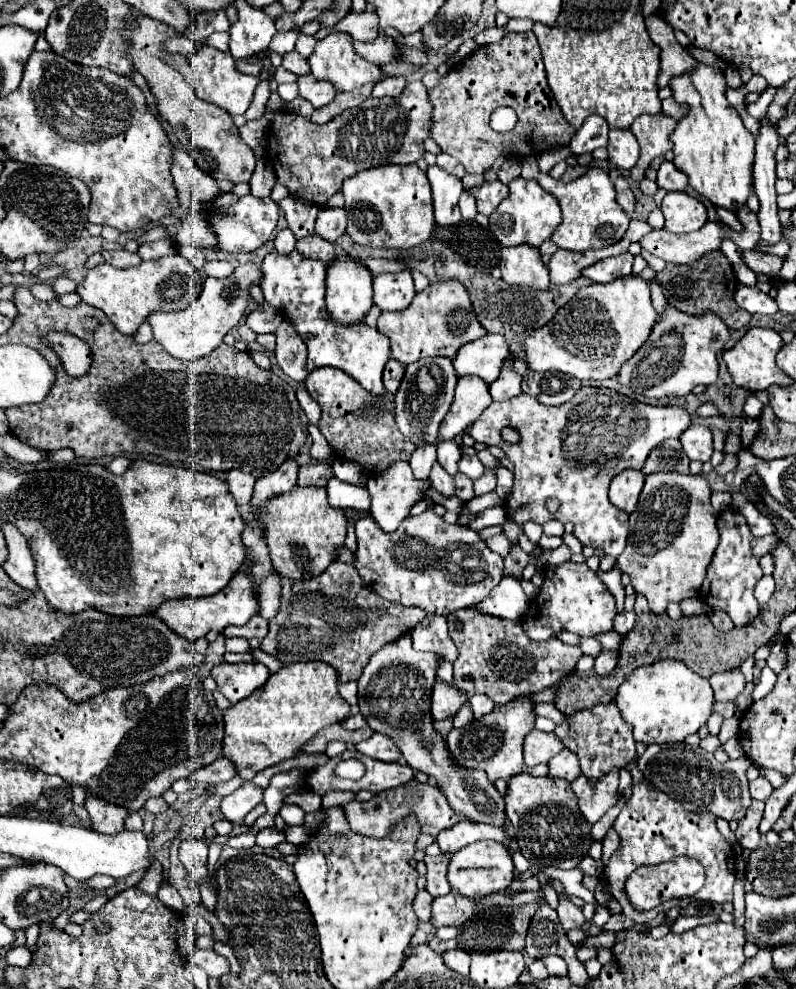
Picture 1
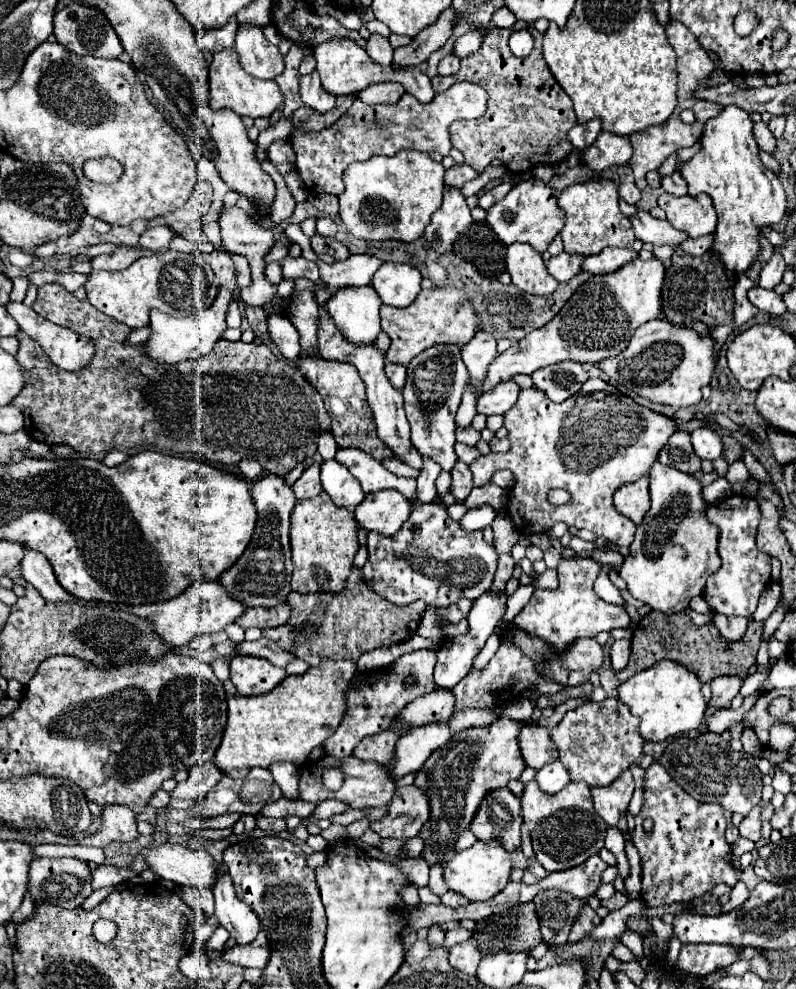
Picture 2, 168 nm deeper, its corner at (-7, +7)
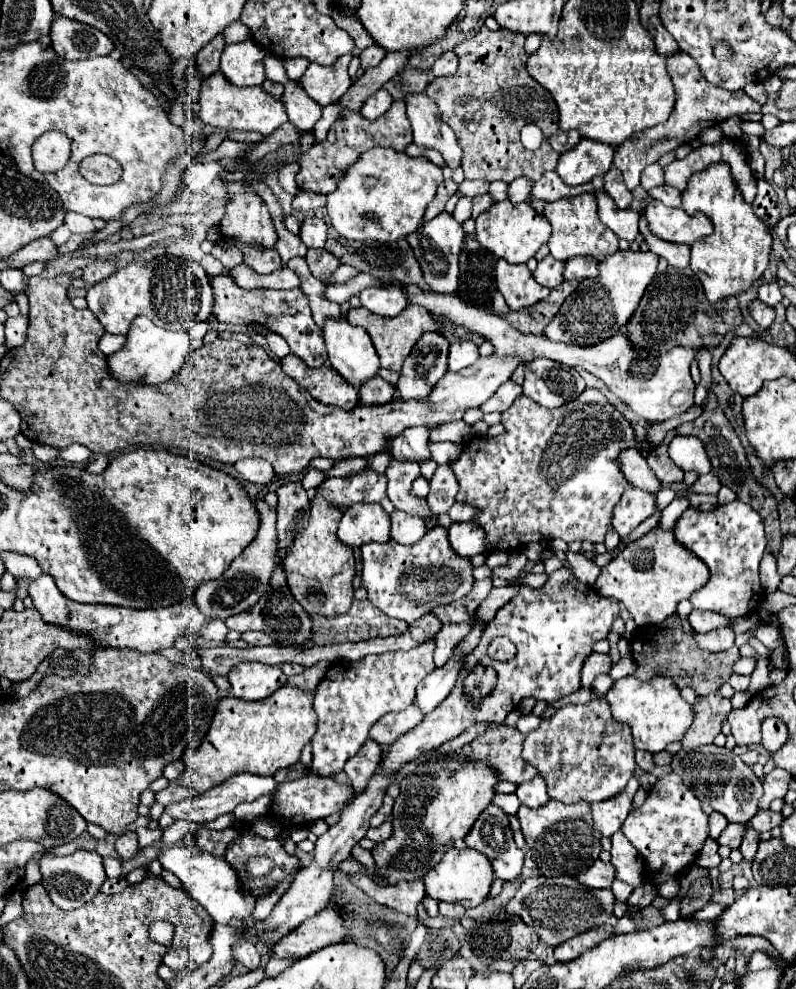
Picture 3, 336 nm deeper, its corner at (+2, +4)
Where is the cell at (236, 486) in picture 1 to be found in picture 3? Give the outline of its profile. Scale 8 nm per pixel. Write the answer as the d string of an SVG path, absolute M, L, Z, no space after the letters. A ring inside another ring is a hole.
M241 459L239 463L235 463L235 467L247 481L259 485L267 485L275 477L271 463L267 463L265 459Z

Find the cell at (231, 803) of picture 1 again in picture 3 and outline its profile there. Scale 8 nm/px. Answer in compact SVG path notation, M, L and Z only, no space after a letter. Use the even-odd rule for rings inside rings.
M239 773L231 779L227 779L227 783L221 783L219 787L213 787L211 791L197 795L193 799L187 801L179 801L179 803L171 803L165 807L165 813L171 815L173 819L185 819L185 821L193 821L193 823L205 823L205 821L213 821L223 813L231 813L239 803L243 801L255 801L257 797L265 795L265 793L273 793L277 787L273 777L261 777L261 775L251 775L251 773Z

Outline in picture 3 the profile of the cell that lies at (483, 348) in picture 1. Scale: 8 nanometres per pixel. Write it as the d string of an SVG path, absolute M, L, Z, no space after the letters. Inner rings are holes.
M455 341L449 347L449 371L459 371L469 367L479 359L477 345L473 341Z

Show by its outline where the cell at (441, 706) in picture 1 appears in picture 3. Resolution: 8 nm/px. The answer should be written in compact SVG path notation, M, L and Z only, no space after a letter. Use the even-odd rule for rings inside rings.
M411 705L401 713L383 715L383 719L379 719L379 723L375 723L375 727L371 729L369 737L383 749L387 749L391 743L395 743L395 739L399 739L399 735L405 735L407 731L411 731L411 727L419 725L421 721L423 713Z

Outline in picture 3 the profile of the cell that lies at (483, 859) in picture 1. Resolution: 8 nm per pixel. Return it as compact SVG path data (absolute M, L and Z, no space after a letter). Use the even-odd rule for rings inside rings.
M449 849L439 865L435 865L425 877L425 895L435 901L449 901L449 903L461 903L463 907L477 907L487 895L493 881L493 869L485 855L481 855L475 849Z

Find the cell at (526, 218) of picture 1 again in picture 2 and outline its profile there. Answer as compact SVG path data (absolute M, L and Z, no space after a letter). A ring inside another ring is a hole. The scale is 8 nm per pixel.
M520 180L500 202L496 202L488 210L488 224L490 228L498 234L498 238L504 244L514 244L514 242L528 242L534 246L540 254L548 248L552 238L562 230L564 226L564 210L558 208L556 200L556 190L550 184L540 184L540 180Z

